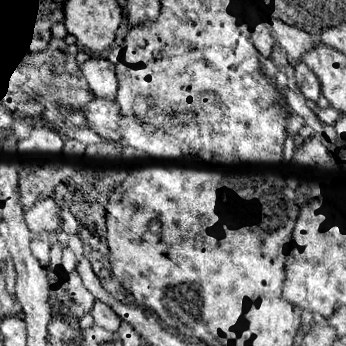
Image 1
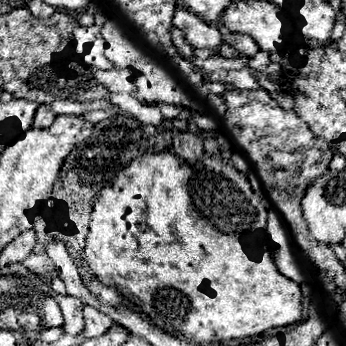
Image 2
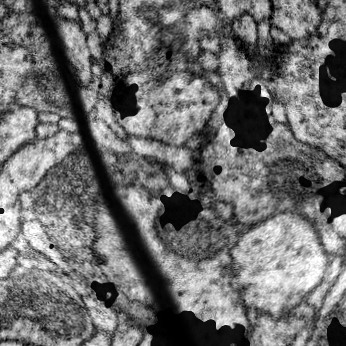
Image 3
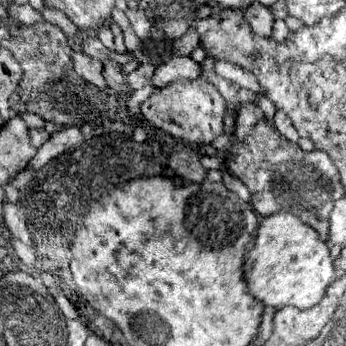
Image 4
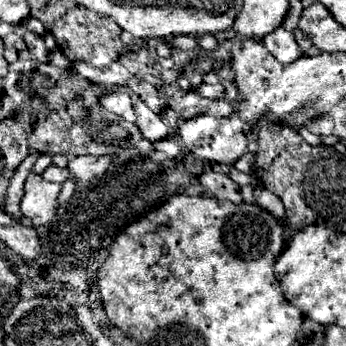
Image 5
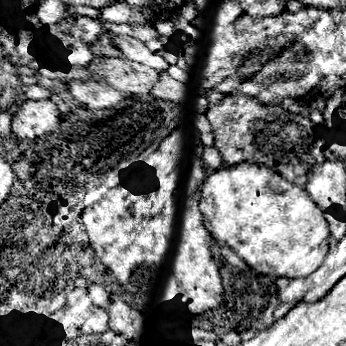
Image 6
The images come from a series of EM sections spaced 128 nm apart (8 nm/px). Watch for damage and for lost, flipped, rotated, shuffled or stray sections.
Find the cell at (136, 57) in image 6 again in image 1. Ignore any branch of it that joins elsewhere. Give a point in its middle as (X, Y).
(102, 73)

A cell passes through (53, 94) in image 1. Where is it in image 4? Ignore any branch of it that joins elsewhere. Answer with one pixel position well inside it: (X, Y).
(52, 87)

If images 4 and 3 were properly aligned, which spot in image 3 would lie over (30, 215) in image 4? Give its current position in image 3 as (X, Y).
(34, 215)

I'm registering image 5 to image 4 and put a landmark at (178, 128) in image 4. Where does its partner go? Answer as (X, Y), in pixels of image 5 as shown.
(199, 152)

